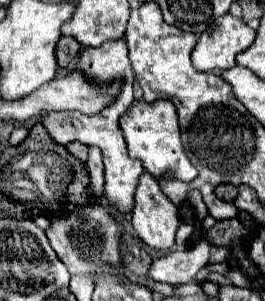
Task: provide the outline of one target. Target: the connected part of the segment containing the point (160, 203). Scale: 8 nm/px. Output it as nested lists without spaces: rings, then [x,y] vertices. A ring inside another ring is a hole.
[[[148,173],[142,175],[136,189],[132,225],[140,241],[156,251],[168,251],[174,245],[174,235],[180,225],[178,209],[164,197],[158,183]]]

